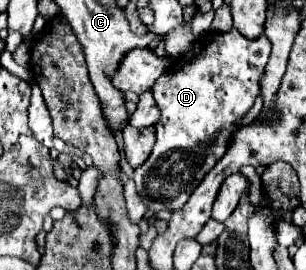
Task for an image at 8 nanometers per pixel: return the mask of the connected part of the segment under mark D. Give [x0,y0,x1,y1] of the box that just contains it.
[133,29,271,209]

